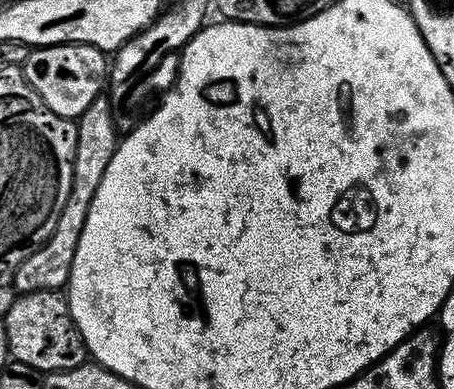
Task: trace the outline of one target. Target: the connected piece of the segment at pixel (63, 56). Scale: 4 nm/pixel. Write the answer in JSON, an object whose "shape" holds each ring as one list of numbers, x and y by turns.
{"shape":[[40,45,28,53,31,54,28,55,27,62,21,66,23,78,33,87,33,91,37,91,49,111,77,119,85,111,85,107,89,107,89,103,93,103,93,99,104,92,105,82,109,77,109,61,108,58,103,58,106,57,104,50,95,49,92,45]]}

